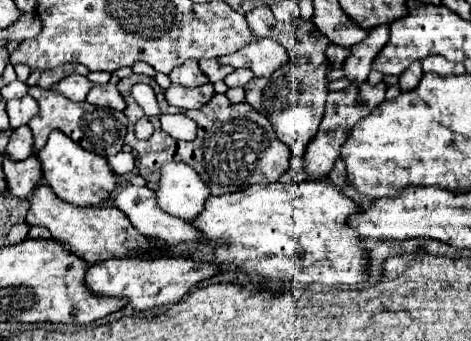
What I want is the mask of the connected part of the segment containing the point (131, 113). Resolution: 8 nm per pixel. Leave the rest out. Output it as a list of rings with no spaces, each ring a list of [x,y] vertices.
[[[131,74],[123,80],[119,80],[117,88],[127,104],[125,114],[129,118],[129,128],[127,128],[127,136],[125,136],[125,144],[131,146],[137,154],[139,154],[139,174],[147,180],[147,182],[155,182],[155,166],[159,166],[161,162],[167,160],[175,160],[175,162],[185,162],[189,164],[201,178],[203,182],[209,186],[211,194],[227,194],[227,192],[239,192],[243,188],[249,188],[253,184],[271,184],[277,182],[287,170],[289,170],[289,148],[275,136],[275,130],[271,128],[269,120],[265,116],[259,116],[259,112],[251,110],[249,104],[231,104],[227,100],[225,94],[215,94],[205,106],[201,106],[199,110],[187,110],[183,112],[185,116],[193,118],[197,122],[199,128],[199,138],[193,142],[181,142],[171,138],[167,132],[161,130],[161,122],[159,116],[151,116],[149,122],[153,124],[155,132],[151,138],[147,140],[139,140],[135,136],[135,124],[145,118],[143,110],[137,106],[137,102],[129,96],[129,86],[135,82],[145,82],[149,84],[155,94],[157,94],[157,102],[163,114],[177,114],[183,110],[175,110],[171,112],[169,104],[163,98],[163,88],[151,78],[151,76],[143,76],[143,74]]]

